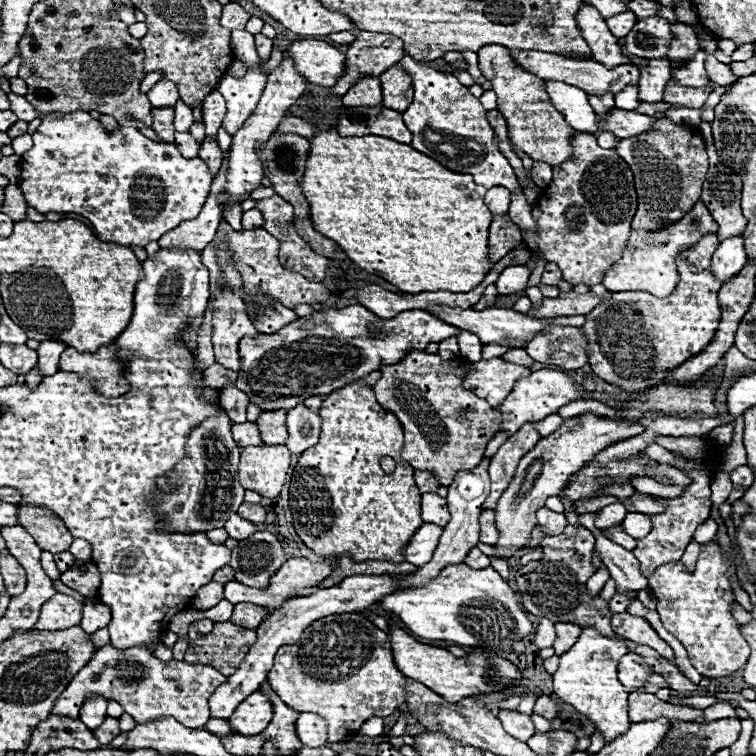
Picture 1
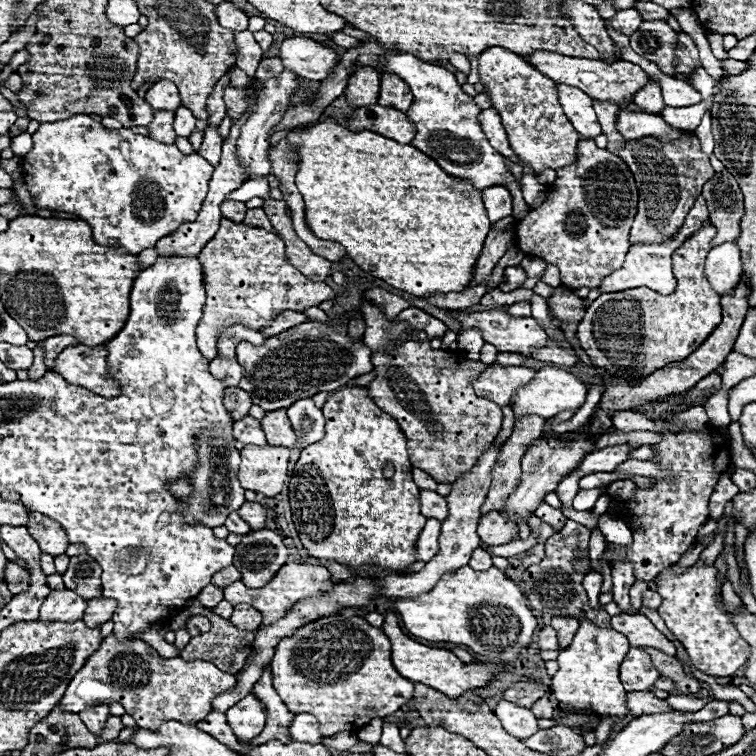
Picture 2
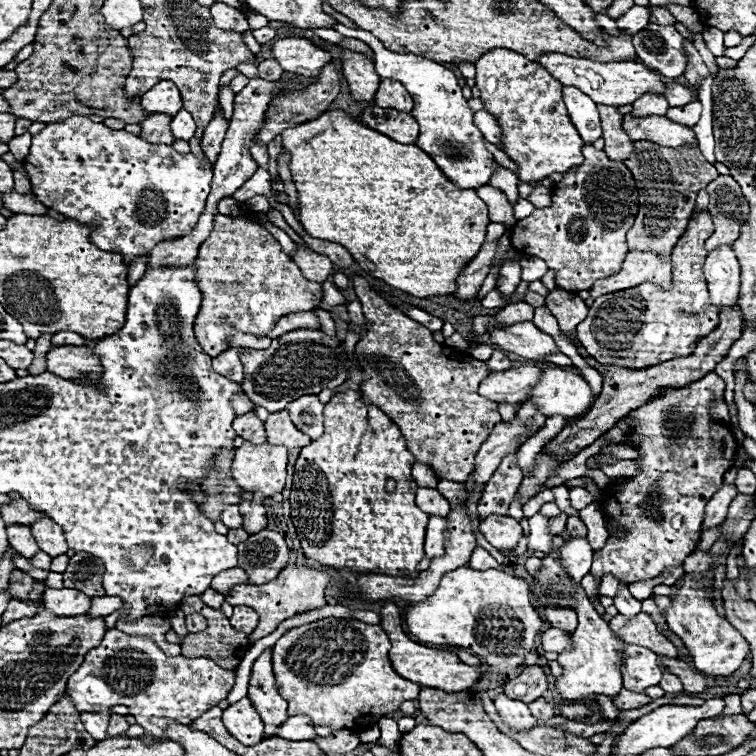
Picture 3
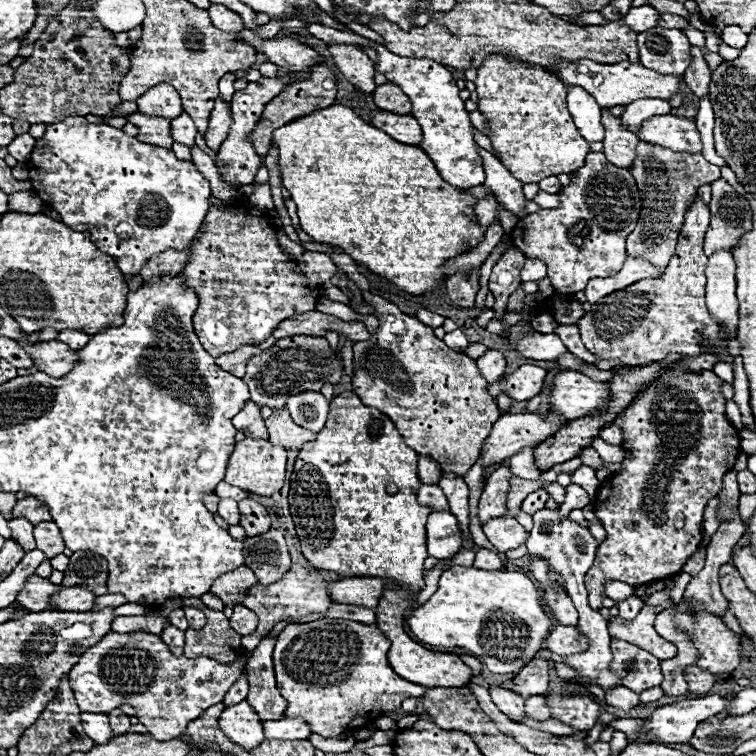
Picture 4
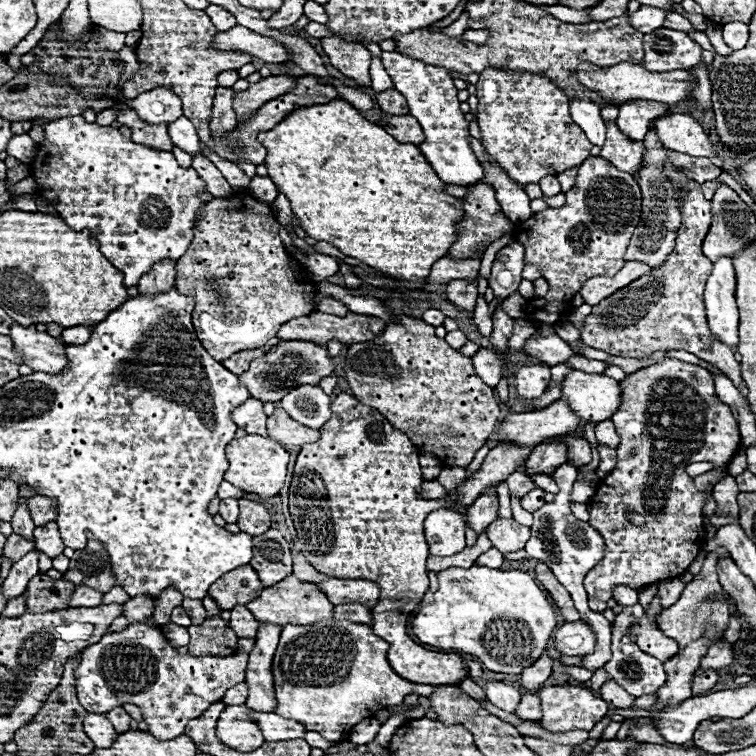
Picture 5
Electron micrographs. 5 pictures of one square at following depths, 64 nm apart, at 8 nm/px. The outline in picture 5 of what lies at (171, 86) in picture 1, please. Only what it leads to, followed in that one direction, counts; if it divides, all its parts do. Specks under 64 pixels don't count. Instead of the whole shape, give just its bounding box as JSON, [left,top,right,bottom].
[126,88,182,124]

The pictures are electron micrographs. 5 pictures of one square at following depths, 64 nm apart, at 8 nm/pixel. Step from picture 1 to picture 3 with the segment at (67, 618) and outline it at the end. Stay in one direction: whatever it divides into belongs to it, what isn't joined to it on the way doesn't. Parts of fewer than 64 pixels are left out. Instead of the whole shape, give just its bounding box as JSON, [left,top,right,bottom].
[42,588,90,616]

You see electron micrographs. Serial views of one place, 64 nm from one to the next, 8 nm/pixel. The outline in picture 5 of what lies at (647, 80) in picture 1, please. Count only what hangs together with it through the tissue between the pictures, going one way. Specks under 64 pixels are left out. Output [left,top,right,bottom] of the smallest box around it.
[616,100,670,140]

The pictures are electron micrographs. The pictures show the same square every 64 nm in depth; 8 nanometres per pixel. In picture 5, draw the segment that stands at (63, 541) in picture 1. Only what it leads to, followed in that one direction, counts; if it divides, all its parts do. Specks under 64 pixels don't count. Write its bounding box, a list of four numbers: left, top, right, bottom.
[34,524,64,558]

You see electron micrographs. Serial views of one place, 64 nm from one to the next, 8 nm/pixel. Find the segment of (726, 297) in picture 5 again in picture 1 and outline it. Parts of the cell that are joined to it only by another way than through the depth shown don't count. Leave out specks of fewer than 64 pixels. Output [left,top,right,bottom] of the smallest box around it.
[712,236,748,282]

